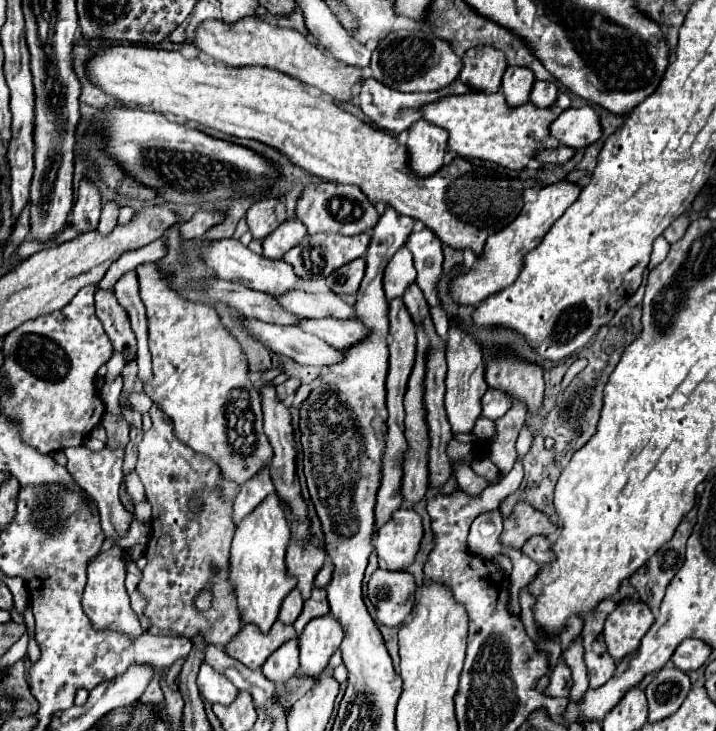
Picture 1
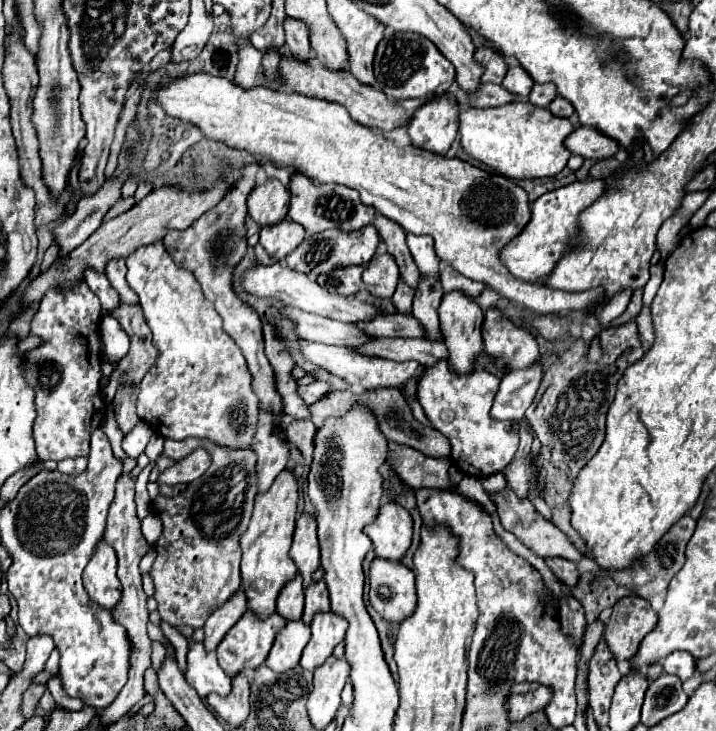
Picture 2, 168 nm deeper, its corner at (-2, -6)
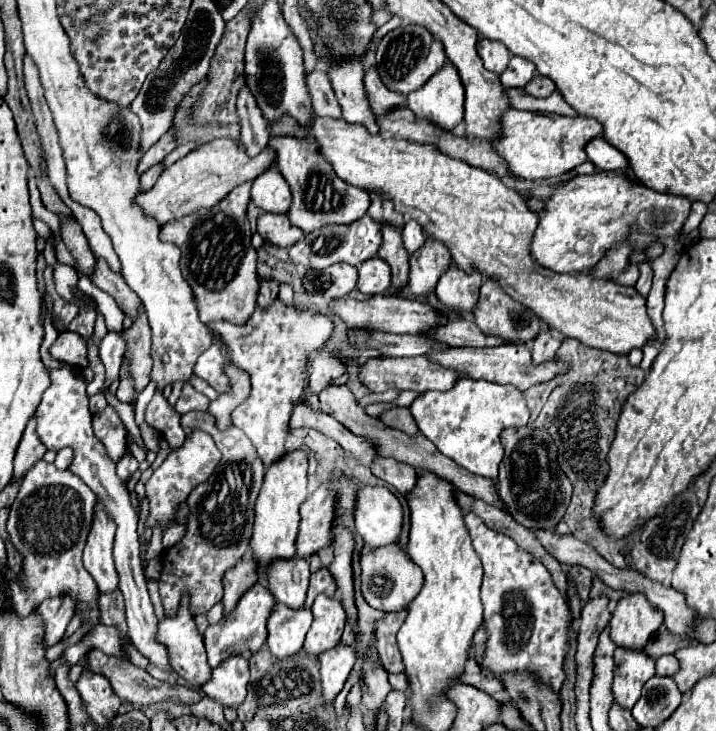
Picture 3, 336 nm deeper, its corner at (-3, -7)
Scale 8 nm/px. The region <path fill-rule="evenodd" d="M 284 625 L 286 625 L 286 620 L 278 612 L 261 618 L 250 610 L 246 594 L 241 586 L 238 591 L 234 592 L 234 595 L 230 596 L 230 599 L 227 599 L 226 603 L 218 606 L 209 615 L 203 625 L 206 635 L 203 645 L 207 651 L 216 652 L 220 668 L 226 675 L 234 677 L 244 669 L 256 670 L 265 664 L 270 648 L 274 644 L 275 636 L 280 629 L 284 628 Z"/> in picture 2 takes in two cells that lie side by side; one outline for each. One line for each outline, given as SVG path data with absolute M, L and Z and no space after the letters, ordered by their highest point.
M243 586L234 592L234 595L227 599L226 603L218 606L208 617L203 630L204 637L203 645L207 651L215 651L218 644L223 639L236 622L240 620L242 615L248 610L248 601Z
M248 608L246 613L236 622L236 625L226 635L223 635L222 641L215 650L220 668L224 670L226 675L234 677L237 673L243 672L244 669L256 670L261 667L268 658L275 636L280 629L284 628L284 625L286 625L286 620L278 612L261 618Z

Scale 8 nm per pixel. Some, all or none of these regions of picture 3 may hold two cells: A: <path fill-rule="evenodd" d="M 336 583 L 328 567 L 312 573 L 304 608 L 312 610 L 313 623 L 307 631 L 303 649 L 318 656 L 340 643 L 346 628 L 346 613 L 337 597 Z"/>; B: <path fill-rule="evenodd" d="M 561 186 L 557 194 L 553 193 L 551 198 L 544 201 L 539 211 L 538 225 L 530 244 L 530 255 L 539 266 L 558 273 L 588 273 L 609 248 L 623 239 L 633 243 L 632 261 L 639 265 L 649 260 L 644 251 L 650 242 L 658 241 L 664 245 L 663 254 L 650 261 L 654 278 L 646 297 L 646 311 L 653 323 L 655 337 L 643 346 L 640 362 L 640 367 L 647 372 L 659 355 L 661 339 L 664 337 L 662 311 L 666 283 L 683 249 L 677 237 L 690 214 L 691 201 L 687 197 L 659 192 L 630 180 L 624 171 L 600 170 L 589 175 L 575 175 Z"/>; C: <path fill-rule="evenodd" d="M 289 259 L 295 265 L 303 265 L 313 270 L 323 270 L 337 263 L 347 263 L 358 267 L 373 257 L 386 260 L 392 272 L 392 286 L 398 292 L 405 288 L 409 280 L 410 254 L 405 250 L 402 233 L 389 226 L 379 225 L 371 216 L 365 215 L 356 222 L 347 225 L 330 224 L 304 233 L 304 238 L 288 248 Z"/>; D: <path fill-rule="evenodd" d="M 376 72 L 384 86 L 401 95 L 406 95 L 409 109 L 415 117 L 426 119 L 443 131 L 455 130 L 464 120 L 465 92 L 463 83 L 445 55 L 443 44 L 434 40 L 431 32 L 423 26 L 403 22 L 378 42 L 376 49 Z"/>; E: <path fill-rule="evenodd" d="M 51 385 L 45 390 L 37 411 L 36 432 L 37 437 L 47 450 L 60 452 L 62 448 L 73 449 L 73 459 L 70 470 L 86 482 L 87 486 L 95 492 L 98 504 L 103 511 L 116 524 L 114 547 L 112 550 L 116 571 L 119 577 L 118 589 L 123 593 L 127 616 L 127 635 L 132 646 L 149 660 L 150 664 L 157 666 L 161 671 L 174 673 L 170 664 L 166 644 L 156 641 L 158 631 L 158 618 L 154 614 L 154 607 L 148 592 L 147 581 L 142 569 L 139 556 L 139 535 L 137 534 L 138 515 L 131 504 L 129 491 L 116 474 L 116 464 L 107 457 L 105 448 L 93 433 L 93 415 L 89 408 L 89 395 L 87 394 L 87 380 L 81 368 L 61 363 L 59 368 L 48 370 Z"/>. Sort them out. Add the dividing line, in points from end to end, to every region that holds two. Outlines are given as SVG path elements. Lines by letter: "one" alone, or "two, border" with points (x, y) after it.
A: two, border (336, 596), (318, 595), (313, 600), (312, 609)
B: one
C: two, border (382, 225), (382, 241), (377, 250), (377, 256)
D: two, border (447, 60), (424, 84), (406, 95)
E: one

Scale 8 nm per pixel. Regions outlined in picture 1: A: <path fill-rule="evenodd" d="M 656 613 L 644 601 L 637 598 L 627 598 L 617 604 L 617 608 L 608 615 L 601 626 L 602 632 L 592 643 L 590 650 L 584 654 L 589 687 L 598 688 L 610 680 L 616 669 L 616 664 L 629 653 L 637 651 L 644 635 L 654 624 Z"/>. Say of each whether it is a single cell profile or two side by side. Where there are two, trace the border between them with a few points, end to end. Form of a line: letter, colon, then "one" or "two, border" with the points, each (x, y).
A: two, border (600, 634), (608, 654), (616, 663)

